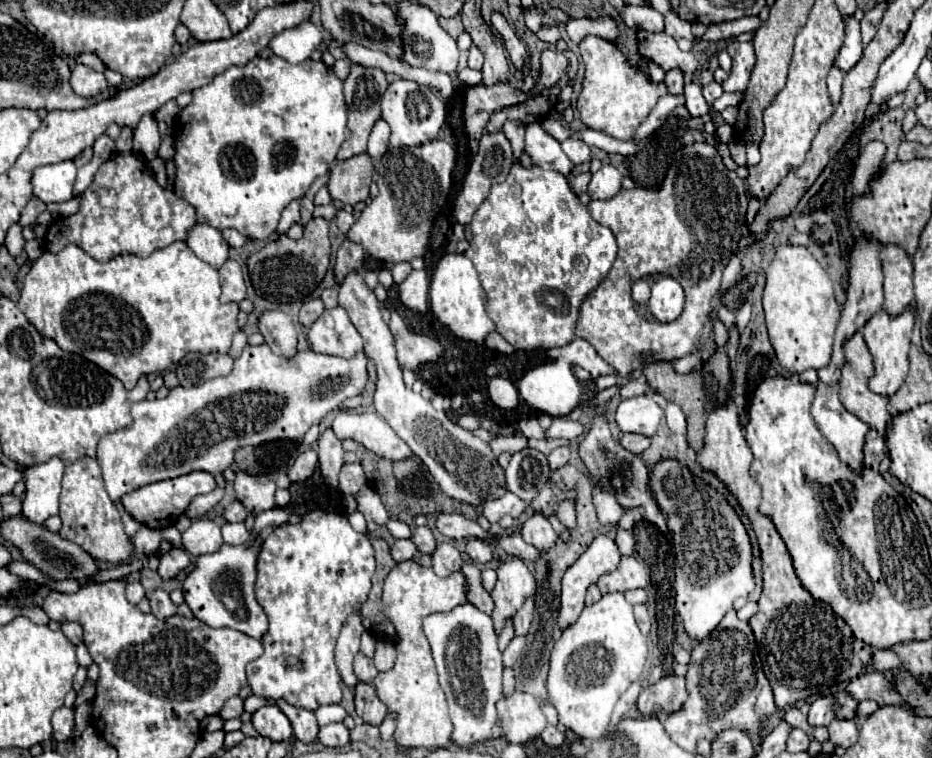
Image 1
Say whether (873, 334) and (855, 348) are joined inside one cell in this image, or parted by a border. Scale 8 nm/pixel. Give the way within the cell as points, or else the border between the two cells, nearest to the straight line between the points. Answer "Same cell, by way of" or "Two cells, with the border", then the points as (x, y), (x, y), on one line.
Two cells, with the border (861, 331), (863, 339), (869, 348), (869, 353), (873, 358), (874, 373), (867, 381), (868, 388), (873, 393), (888, 398)

